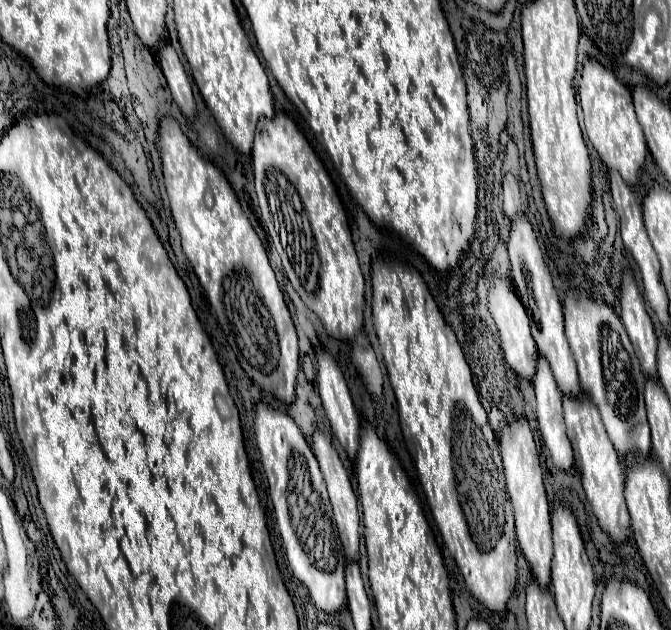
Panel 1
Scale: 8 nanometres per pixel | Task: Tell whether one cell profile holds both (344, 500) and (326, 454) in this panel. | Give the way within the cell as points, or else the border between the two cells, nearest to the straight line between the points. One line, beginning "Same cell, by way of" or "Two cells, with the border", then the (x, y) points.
Same cell, by way of (334, 479)

